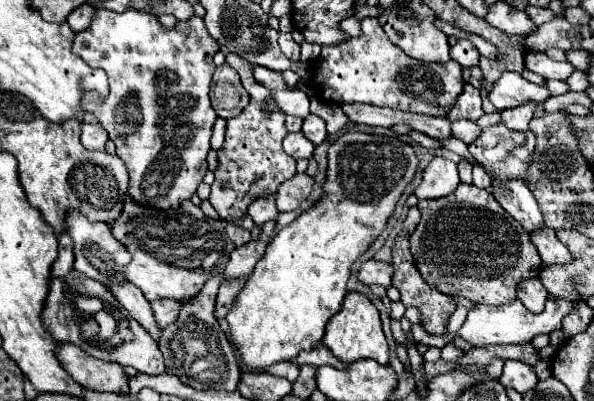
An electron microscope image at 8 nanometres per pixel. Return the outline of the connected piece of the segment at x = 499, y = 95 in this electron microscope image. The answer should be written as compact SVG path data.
M503 73L501 79L495 83L495 89L489 93L491 103L503 111L513 109L529 101L545 101L549 99L549 91L545 85L535 85L527 79L523 79L519 73Z

